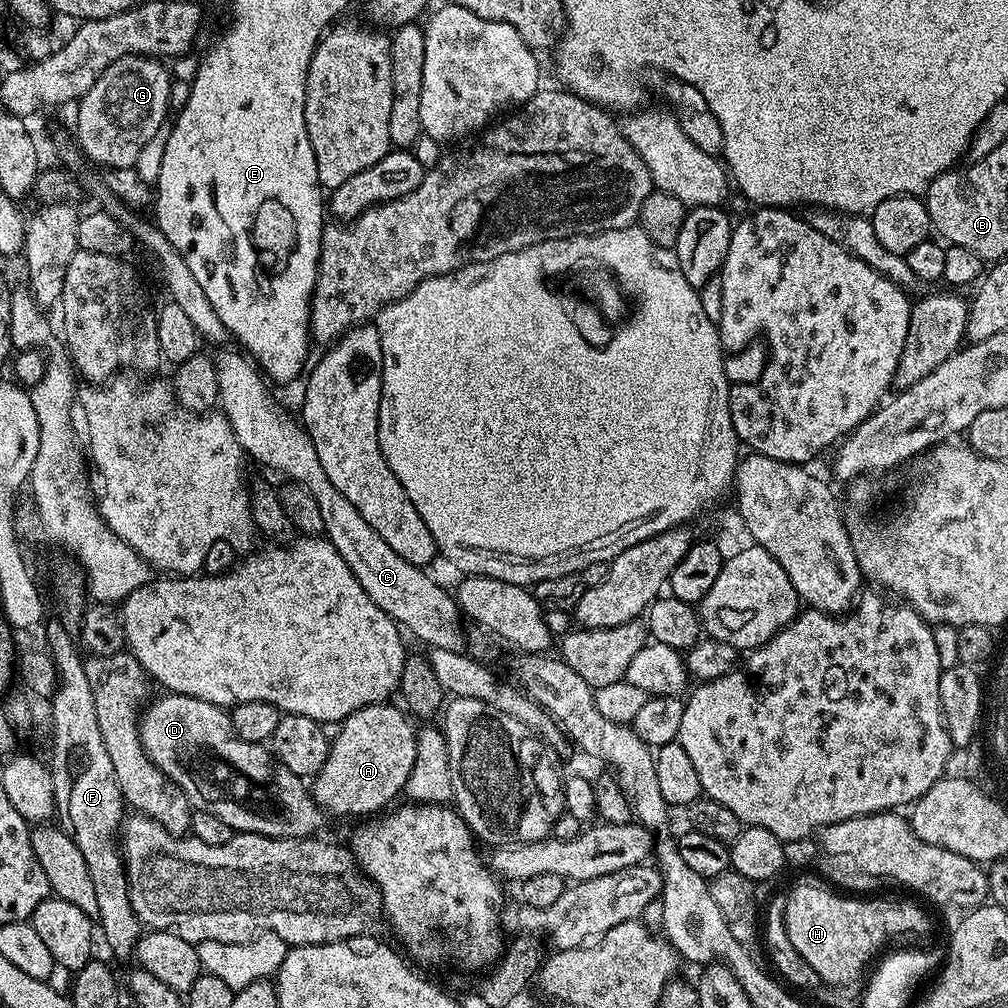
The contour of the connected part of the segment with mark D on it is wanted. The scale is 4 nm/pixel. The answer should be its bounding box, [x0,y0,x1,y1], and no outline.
[140,694,326,838]

